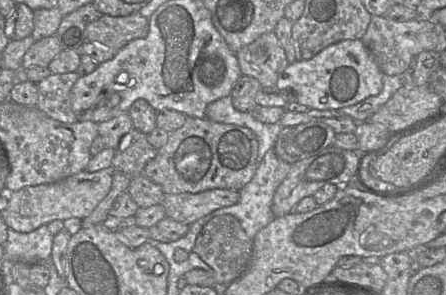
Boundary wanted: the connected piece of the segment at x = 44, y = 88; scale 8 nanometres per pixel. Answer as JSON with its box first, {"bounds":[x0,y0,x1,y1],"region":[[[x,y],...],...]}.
{"bounds":[36,72,78,124],"region":[[[77,72],[50,74],[37,84],[36,107],[57,121],[68,124],[78,122],[71,103],[71,90],[78,78]]]}

